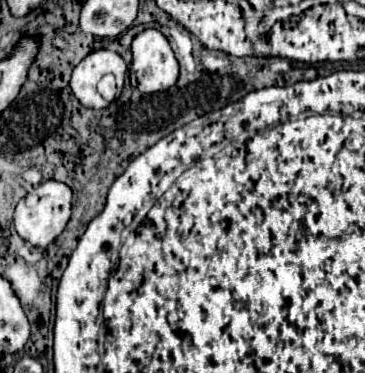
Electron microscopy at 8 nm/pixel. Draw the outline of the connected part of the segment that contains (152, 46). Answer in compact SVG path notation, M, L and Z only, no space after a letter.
M154 27L132 39L130 81L142 93L164 91L178 79L178 61L168 39Z

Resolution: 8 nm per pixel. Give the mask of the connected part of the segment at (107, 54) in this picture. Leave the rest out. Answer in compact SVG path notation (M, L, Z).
M98 49L88 53L72 71L72 79L70 79L70 87L72 93L76 95L76 99L84 105L84 107L92 107L92 109L104 109L108 105L108 101L98 93L96 85L98 81L106 75L112 73L119 83L125 82L128 72L128 65L124 63L124 59L108 49Z

